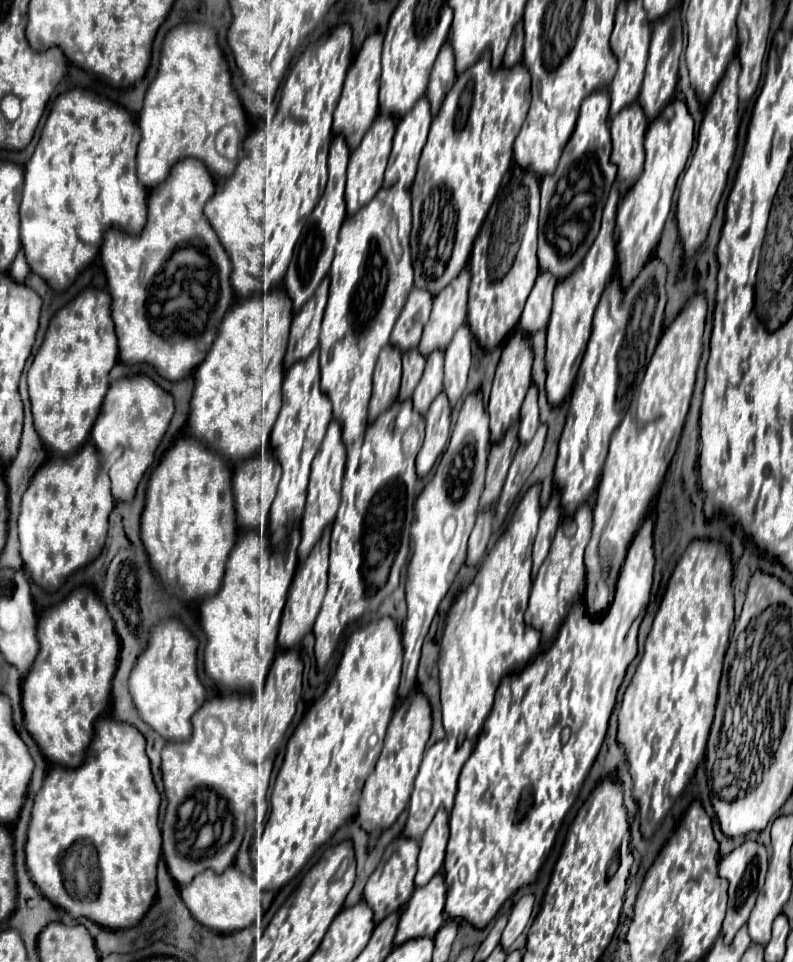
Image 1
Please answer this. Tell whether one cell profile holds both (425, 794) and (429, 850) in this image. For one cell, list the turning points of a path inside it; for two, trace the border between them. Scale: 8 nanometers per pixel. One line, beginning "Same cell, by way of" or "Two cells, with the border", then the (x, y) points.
Two cells, with the border (419, 840), (430, 826), (439, 808), (444, 808), (449, 812)

